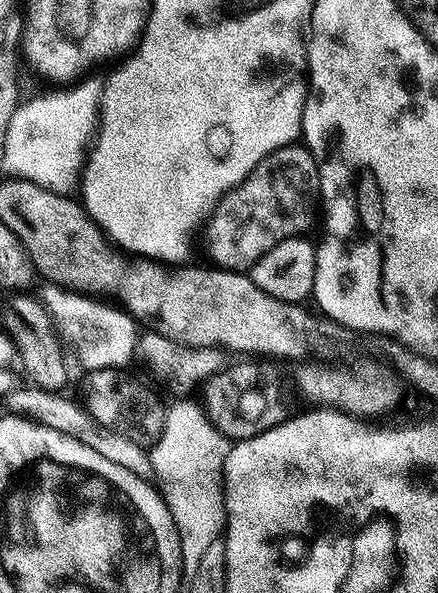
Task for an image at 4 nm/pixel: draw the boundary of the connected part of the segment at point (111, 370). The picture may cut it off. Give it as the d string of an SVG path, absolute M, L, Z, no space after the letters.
M114 366L86 371L80 399L99 426L107 426L107 430L115 430L115 434L123 434L123 438L131 438L131 442L149 450L163 434L167 404L147 381L119 369Z

